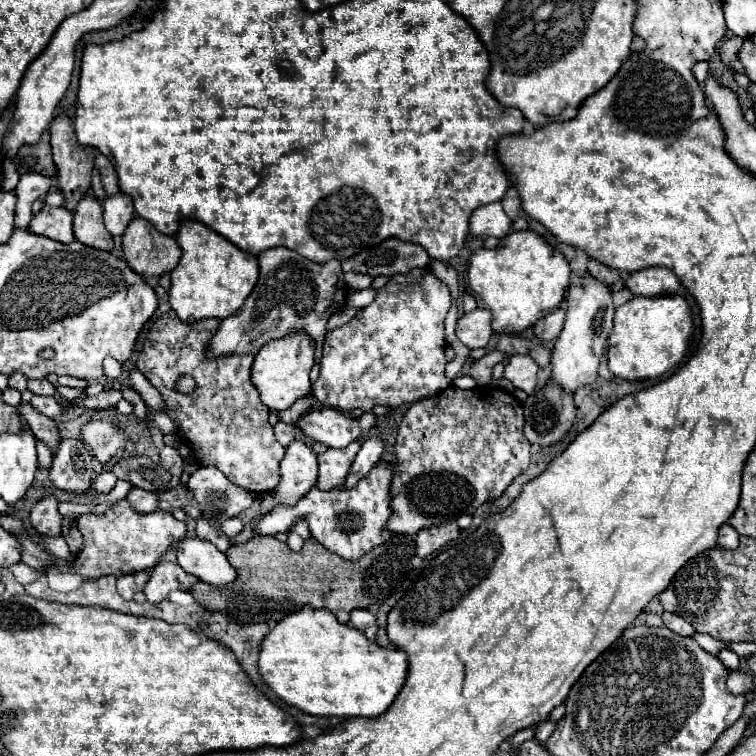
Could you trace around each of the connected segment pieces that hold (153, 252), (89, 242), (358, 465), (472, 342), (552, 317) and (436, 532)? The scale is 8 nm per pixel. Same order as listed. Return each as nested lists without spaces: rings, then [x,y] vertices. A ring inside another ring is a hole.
[[[134,217],[122,237],[126,263],[144,279],[170,273],[180,261],[180,247],[176,239],[160,235],[146,219]]]
[[[86,195],[74,213],[74,237],[86,247],[110,251],[114,247],[112,235],[108,235],[102,219],[102,203],[92,195]]]
[[[380,437],[364,439],[362,447],[360,447],[360,451],[356,455],[356,461],[354,461],[352,469],[350,469],[346,487],[354,487],[358,483],[358,479],[362,479],[378,463],[378,459],[382,457],[382,451],[384,451],[384,441]]]
[[[474,309],[458,319],[456,325],[456,335],[458,339],[470,347],[486,347],[490,337],[492,337],[492,311],[490,309]]]
[[[556,309],[556,311],[550,311],[544,319],[540,319],[532,331],[538,339],[542,341],[552,341],[560,335],[562,331],[562,325],[564,325],[564,311],[562,309]]]
[[[456,521],[422,529],[416,535],[416,555],[424,559],[426,555],[430,555],[430,553],[442,549],[444,545],[448,545],[450,541],[454,541],[458,535],[460,535],[460,529],[458,529]]]

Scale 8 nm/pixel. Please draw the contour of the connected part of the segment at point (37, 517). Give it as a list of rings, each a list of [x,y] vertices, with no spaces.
[[[52,495],[44,497],[42,501],[32,505],[32,509],[30,509],[30,523],[40,535],[46,535],[46,537],[50,537],[50,535],[58,537],[60,535],[62,515],[58,513],[56,505],[58,503],[56,503],[56,499]]]

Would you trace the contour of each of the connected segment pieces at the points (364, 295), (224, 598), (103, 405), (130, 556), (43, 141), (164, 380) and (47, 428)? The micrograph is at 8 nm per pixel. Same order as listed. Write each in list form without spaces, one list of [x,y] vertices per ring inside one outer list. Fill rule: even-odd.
[[[368,287],[368,289],[364,289],[364,291],[356,291],[356,293],[350,293],[348,295],[348,305],[354,305],[354,307],[366,307],[366,305],[370,305],[372,301],[374,301],[374,297],[376,297],[376,289],[372,289],[372,287]]]
[[[406,535],[392,537],[388,543],[374,547],[358,561],[338,559],[338,555],[324,551],[324,547],[320,547],[320,543],[316,543],[314,539],[308,539],[304,543],[302,551],[294,553],[288,549],[286,543],[278,541],[276,537],[254,537],[248,543],[232,545],[226,552],[226,556],[230,565],[238,571],[238,577],[230,585],[214,587],[214,585],[198,581],[190,589],[190,593],[196,597],[196,601],[202,607],[206,607],[208,611],[220,611],[236,623],[278,623],[286,615],[302,609],[304,605],[312,605],[316,609],[326,607],[326,609],[334,611],[334,615],[338,617],[340,623],[348,623],[350,611],[368,609],[370,605],[384,601],[386,597],[390,597],[396,589],[400,589],[408,581],[408,575],[412,571],[410,561],[414,557],[414,539],[406,537]]]
[[[109,389],[103,390],[97,396],[74,399],[74,401],[68,401],[68,399],[62,399],[62,397],[56,397],[56,399],[58,399],[58,403],[60,403],[64,409],[84,407],[84,409],[104,410],[114,407],[122,399],[122,394],[119,390]]]
[[[126,499],[118,501],[102,515],[86,513],[78,517],[78,527],[84,535],[84,547],[78,553],[72,567],[84,579],[98,579],[102,575],[124,575],[152,569],[172,543],[178,543],[186,537],[186,525],[174,519],[170,513],[154,511],[142,515],[134,511],[126,503]]]
[[[44,133],[36,145],[24,145],[14,157],[14,165],[20,175],[40,173],[46,177],[54,177],[56,167],[50,155],[50,135]]]
[[[168,311],[148,331],[136,367],[162,393],[166,405],[174,409],[168,415],[200,465],[218,467],[232,483],[252,493],[268,493],[278,485],[278,465],[284,457],[284,447],[280,447],[268,423],[268,407],[264,407],[258,391],[252,387],[250,367],[254,357],[230,355],[224,359],[206,359],[206,345],[218,325],[218,319],[200,319],[188,325],[174,311]],[[180,375],[194,377],[196,387],[192,395],[176,391]]]
[[[20,405],[18,409],[20,409],[22,417],[28,421],[28,425],[30,425],[30,429],[32,429],[32,433],[34,433],[42,443],[46,443],[46,445],[50,447],[52,455],[54,455],[54,453],[56,453],[56,449],[58,449],[58,445],[60,445],[60,441],[62,441],[62,439],[60,439],[60,431],[58,431],[56,423],[54,423],[52,419],[48,419],[48,417],[40,415],[38,411],[34,411],[30,405]]]

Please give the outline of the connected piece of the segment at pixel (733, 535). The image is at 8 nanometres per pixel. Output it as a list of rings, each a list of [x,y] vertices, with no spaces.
[[[724,523],[718,531],[718,547],[724,547],[724,549],[736,549],[738,547],[738,533],[728,523]]]

